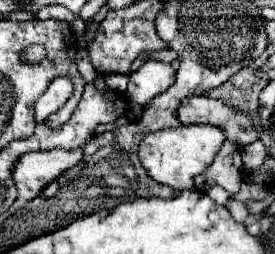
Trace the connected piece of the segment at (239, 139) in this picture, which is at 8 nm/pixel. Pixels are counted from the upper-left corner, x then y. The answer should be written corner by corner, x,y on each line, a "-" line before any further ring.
192,95
182,99
180,109
176,111
176,117
184,125
188,123
218,125
226,129
228,139
238,143
240,147
258,139
258,131
254,129
252,121
244,113
232,109
224,101
216,101
206,95

